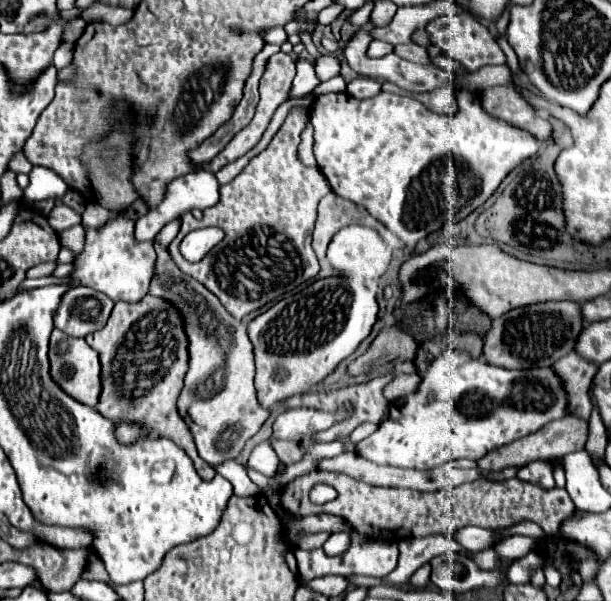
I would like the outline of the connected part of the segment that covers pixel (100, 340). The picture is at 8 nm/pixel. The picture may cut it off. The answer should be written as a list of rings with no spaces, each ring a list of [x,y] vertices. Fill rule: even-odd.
[[[151,294],[137,304],[117,302],[105,328],[85,336],[85,340],[101,356],[103,392],[97,410],[109,420],[135,422],[155,430],[159,436],[171,438],[189,452],[197,474],[203,480],[211,480],[215,476],[215,468],[199,458],[191,430],[177,410],[177,396],[181,394],[181,384],[189,370],[189,342],[177,308]]]

